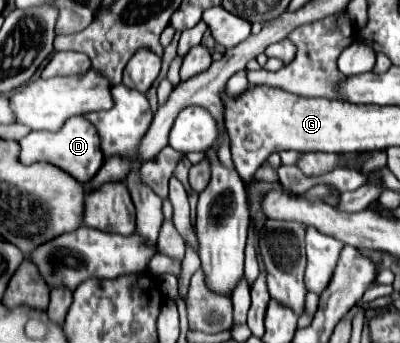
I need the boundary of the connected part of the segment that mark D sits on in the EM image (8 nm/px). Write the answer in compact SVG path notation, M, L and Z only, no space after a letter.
M71 117L63 131L51 133L51 131L31 131L27 137L23 137L19 141L21 145L21 161L25 165L37 163L37 161L49 161L57 167L61 167L63 171L67 171L69 175L73 175L75 179L79 179L79 183L89 183L95 177L95 171L99 171L99 167L103 165L103 153L99 147L99 133L95 131L95 127L91 127L91 123L87 123L85 117Z

